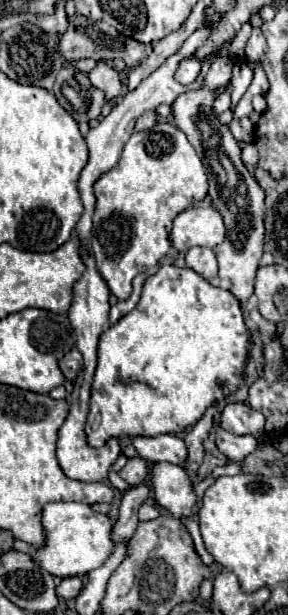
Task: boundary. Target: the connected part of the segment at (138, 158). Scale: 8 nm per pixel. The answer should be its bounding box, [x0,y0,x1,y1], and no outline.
[90,121,208,299]

